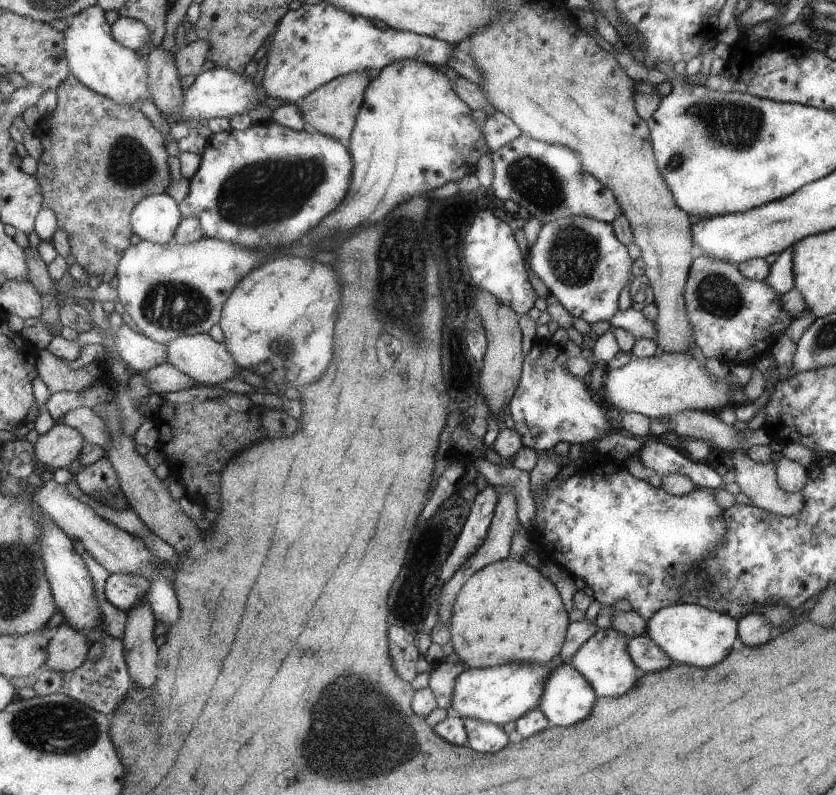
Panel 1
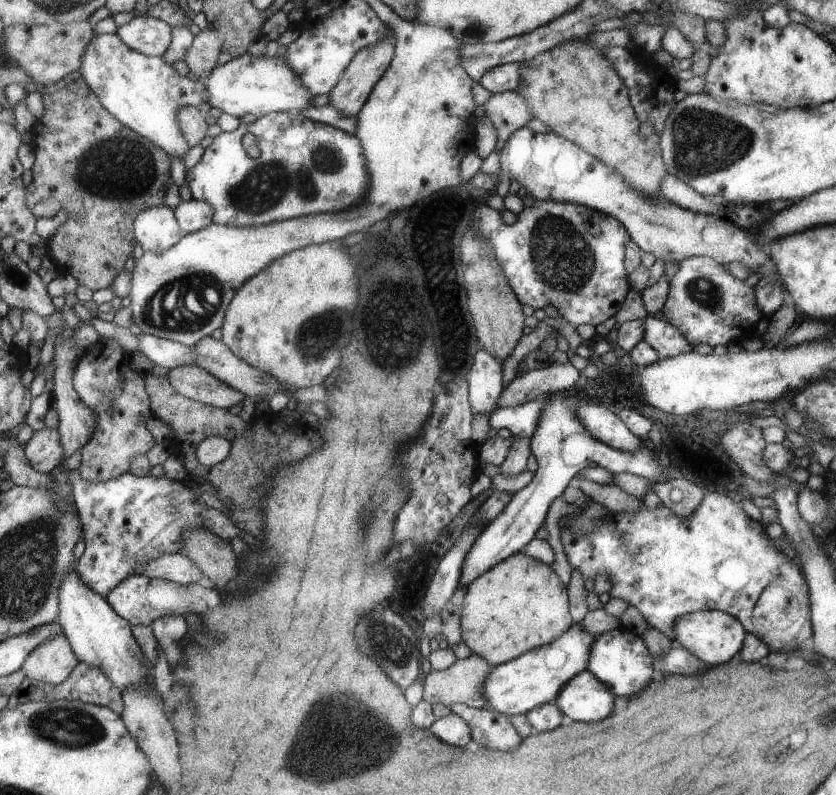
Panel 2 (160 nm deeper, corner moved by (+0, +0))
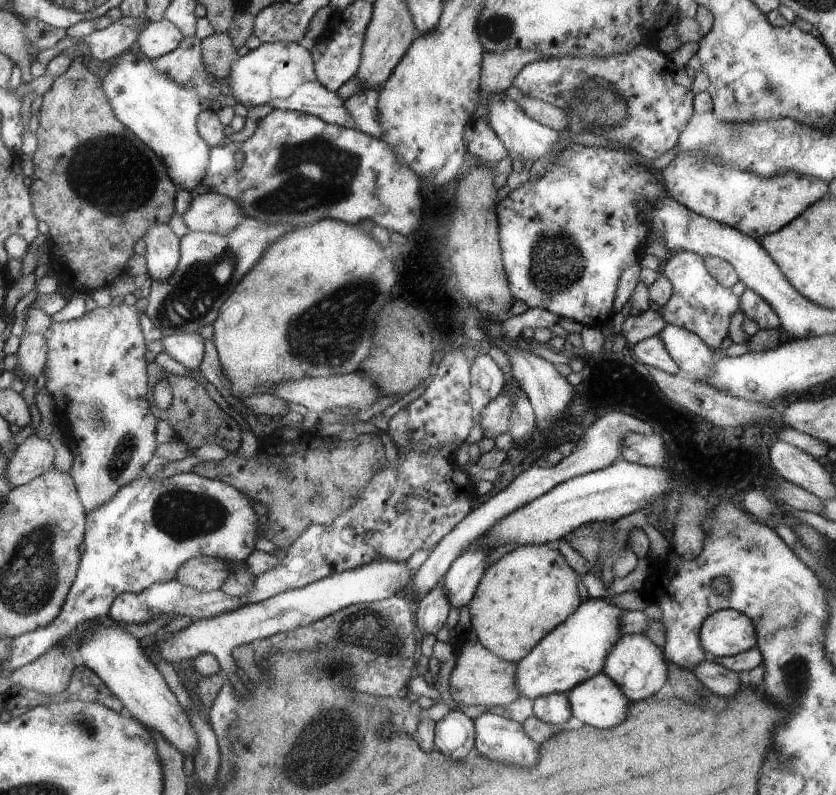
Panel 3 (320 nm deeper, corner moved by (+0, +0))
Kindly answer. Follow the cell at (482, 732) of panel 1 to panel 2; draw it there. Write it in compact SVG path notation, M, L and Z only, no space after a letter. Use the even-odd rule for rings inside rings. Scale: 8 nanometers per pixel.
M456 703L450 705L452 713L461 716L470 727L471 738L484 748L516 750L522 744L522 737L512 725L506 713L475 709L470 705Z

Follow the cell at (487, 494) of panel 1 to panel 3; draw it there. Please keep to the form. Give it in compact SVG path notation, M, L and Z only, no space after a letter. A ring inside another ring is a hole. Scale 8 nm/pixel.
M444 579L418 600L417 627L423 632L423 637L436 633L446 625L446 618L450 612L447 592L444 590Z

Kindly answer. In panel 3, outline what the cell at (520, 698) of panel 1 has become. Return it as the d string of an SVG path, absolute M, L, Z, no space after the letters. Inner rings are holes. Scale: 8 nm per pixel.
M606 597L587 598L564 623L550 631L524 659L517 662L517 689L521 692L521 696L534 701L535 698L550 693L568 692L577 684L584 683L594 675L602 674L609 652L613 650L618 639L623 635L621 624L623 610L625 609L613 603L612 599Z

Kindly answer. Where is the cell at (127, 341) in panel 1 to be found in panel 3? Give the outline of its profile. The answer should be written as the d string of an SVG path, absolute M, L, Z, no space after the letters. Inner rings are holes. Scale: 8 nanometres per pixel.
M196 331L177 332L171 336L165 336L161 341L166 354L188 370L194 370L200 366L202 358L204 358L204 348L206 348L204 340L202 335Z

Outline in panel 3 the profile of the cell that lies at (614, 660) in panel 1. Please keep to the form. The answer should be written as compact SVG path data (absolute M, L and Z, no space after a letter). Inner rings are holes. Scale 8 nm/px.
M623 634L613 650L609 652L603 673L614 680L630 700L638 702L654 696L666 684L669 676L667 662L664 650L652 643L646 635Z

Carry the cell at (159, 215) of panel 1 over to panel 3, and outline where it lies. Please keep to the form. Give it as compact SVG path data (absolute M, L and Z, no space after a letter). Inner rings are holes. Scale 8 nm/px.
M156 223L146 233L147 273L153 281L166 283L180 264L181 241L169 224Z

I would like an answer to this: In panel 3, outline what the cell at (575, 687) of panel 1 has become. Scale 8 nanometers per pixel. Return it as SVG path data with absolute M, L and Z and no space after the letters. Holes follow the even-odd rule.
M602 672L568 690L571 714L596 728L614 728L628 716L630 700L622 688Z

